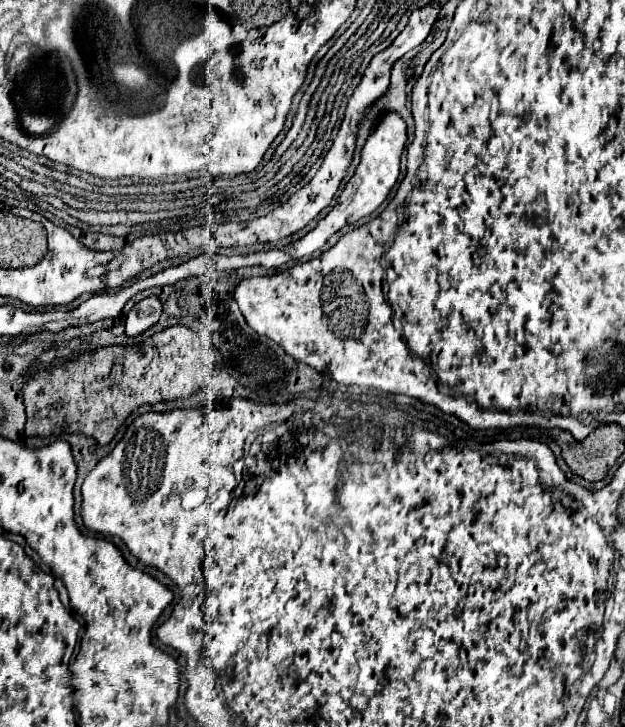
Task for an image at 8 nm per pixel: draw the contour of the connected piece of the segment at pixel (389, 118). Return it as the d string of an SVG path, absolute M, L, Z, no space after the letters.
M388 111L378 127L372 131L372 135L368 137L362 153L360 153L360 165L356 167L356 173L352 175L352 179L346 183L338 203L334 205L334 209L310 231L306 233L302 239L290 243L286 249L272 249L268 253L251 253L242 257L242 267L252 267L252 265L262 265L262 267L280 267L288 261L298 261L302 257L308 257L312 255L314 251L318 251L332 233L340 231L342 227L346 225L356 225L360 223L362 219L370 217L388 197L388 193L392 191L394 183L398 181L398 175L400 175L400 155L404 151L404 145L406 145L406 123L404 119L394 113L394 111Z

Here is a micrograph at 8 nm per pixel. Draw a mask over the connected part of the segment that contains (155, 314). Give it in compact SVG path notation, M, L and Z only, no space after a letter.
M148 297L148 299L138 301L130 309L130 313L126 315L126 323L124 323L126 335L136 337L136 335L144 333L148 327L158 323L160 315L162 315L162 305L160 305L160 301L156 297Z

